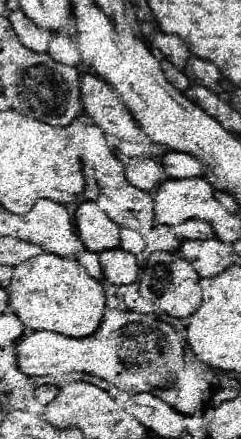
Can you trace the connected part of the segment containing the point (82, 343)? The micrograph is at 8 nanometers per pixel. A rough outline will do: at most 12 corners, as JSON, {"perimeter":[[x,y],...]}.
{"perimeter":[[107,309],[83,339],[33,331],[29,377],[75,371],[185,415],[213,393],[155,315]]}

